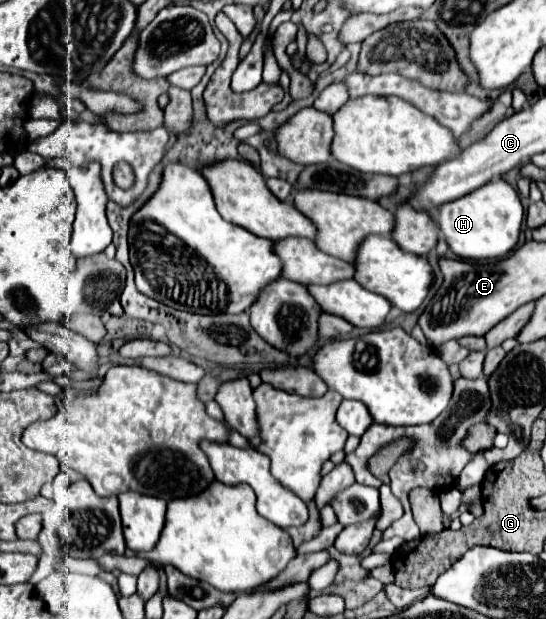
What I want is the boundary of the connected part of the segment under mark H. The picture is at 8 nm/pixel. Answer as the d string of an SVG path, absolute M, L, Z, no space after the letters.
M503 179L489 181L487 185L471 191L471 195L463 195L461 199L447 201L447 205L439 205L439 229L449 245L449 249L459 257L459 259L493 259L493 257L503 257L507 255L519 241L519 231L523 223L523 205L519 201L519 193Z

